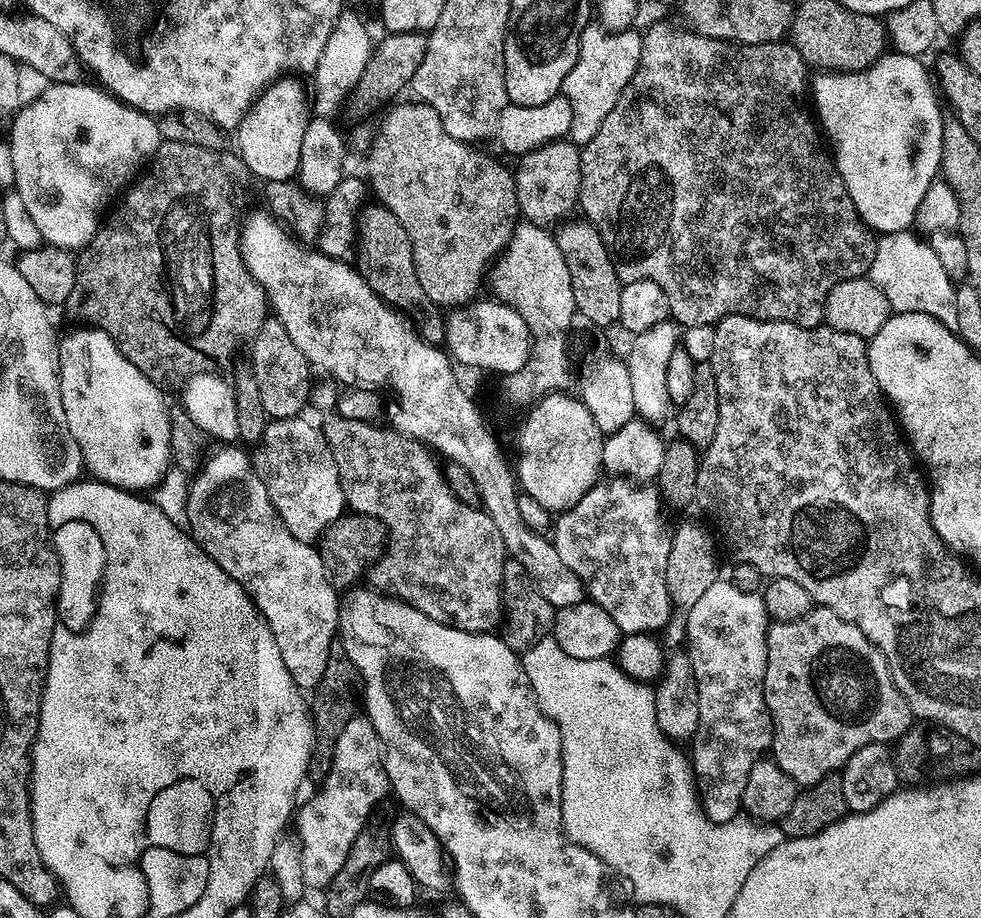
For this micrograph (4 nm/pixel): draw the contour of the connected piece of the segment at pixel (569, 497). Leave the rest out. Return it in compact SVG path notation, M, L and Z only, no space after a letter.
M553 392L541 396L534 407L527 413L528 421L520 432L520 468L518 464L518 484L523 495L542 502L542 506L553 514L572 508L588 493L602 476L602 450L605 437L598 430L590 410L586 410L583 399L575 395Z

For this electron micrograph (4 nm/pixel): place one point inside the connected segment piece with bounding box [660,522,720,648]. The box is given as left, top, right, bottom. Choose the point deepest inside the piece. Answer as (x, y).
(691, 568)

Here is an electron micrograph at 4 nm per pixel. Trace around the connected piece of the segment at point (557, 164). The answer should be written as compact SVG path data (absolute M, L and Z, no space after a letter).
M555 139L549 143L541 144L519 157L520 165L515 165L516 178L516 206L519 215L525 221L550 226L554 220L561 221L566 212L577 207L580 198L580 154L581 149L567 139Z

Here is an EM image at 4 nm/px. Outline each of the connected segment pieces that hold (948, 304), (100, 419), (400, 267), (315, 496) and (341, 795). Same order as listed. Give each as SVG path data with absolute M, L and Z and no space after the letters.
M912 230L883 233L876 241L870 278L878 286L878 290L882 290L882 294L888 296L888 304L892 307L893 313L925 312L945 324L947 328L955 329L958 322L957 285L946 274L946 270L942 270L942 262L938 262L938 254L934 254L931 243L927 239L918 240L915 235L917 236L917 233Z
M97 328L76 330L73 336L63 337L60 358L60 393L62 410L66 410L66 426L78 442L78 450L84 459L85 469L103 484L129 490L155 489L170 467L171 422L169 405L164 405L161 389L134 362L120 353L118 346L108 335Z
M372 202L369 208L368 206L369 204L359 209L355 220L355 267L363 280L386 303L391 304L397 312L404 313L422 339L430 344L443 345L445 317L437 304L426 298L426 290L422 290L422 282L418 282L410 238L406 230L402 230L402 222L398 222L398 218L394 218L394 214L390 214L390 210L379 202Z
M305 418L272 420L250 452L252 471L266 488L286 530L299 540L315 541L345 511L340 471L323 431Z
M363 715L353 716L350 722L346 722L342 734L338 734L332 765L326 778L319 781L317 788L320 789L304 805L299 805L294 816L294 828L296 824L296 832L300 835L298 845L301 852L302 878L309 889L324 890L334 878L334 874L342 870L346 854L350 854L350 846L354 846L354 842L365 831L364 823L367 822L368 815L375 810L376 803L390 792L388 775L384 769L384 745L380 743L374 726Z

